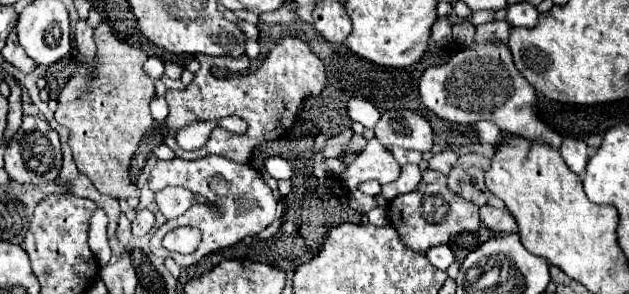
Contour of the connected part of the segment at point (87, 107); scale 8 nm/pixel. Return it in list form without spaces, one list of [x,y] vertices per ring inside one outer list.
[[[106,23],[94,31],[98,45],[98,75],[88,77],[86,71],[78,71],[58,95],[58,109],[54,113],[56,121],[68,127],[68,145],[74,155],[74,163],[82,175],[86,175],[100,193],[114,199],[128,199],[138,195],[138,187],[128,175],[130,159],[134,157],[138,145],[156,121],[150,115],[150,101],[156,95],[152,79],[144,73],[142,65],[148,55],[128,43],[118,41]]]

